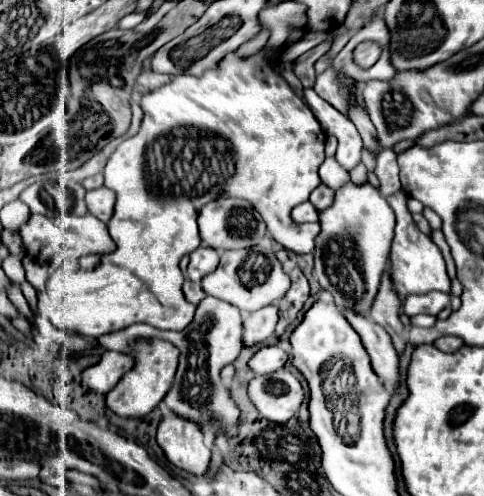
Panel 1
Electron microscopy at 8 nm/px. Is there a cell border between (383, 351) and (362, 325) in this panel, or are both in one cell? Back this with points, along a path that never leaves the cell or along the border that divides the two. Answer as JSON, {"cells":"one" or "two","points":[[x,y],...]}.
{"cells":"one","points":[[372,340]]}

